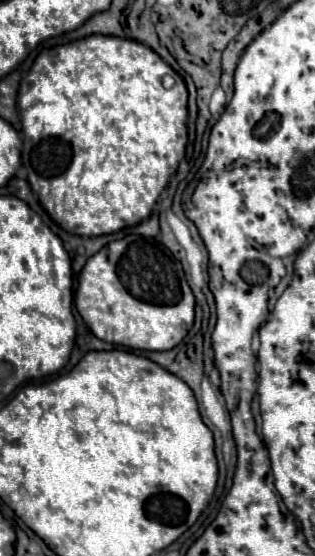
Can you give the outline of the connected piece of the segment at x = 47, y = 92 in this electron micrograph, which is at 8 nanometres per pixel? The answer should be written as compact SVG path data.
M91 35L83 40L71 42L71 44L51 48L51 52L49 50L41 52L37 56L35 64L31 66L29 74L21 80L17 108L21 114L21 122L23 122L23 168L29 174L29 184L31 184L33 192L39 196L39 202L49 212L49 216L63 230L77 234L77 236L113 234L127 226L137 226L139 222L149 218L159 194L165 190L165 186L169 184L169 178L177 172L177 166L185 156L185 147L188 142L185 82L181 76L175 74L175 70L157 52L149 50L149 46L135 42L135 40L125 40L125 38L117 38L117 36Z

